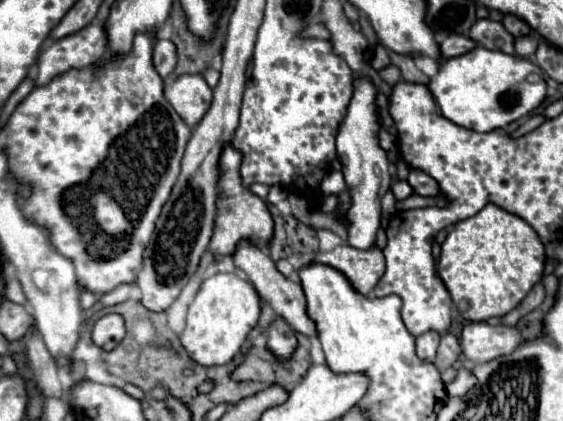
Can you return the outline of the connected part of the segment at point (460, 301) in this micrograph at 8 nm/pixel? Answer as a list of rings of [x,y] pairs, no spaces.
[[[489,203],[477,215],[453,225],[451,233],[441,245],[437,261],[437,277],[445,283],[457,311],[465,321],[487,321],[489,317],[503,317],[513,311],[529,293],[529,289],[541,279],[545,263],[545,247],[537,233],[517,215]]]

